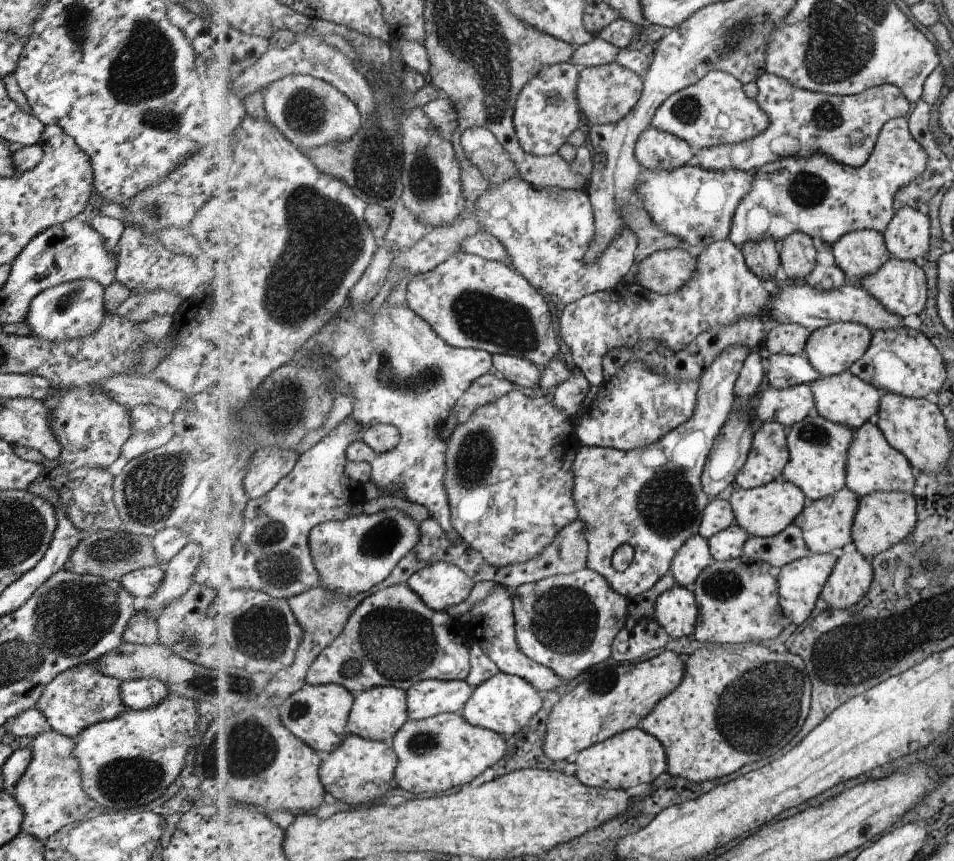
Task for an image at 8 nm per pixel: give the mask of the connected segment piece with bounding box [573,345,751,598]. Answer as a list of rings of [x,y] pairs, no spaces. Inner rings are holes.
[[[744,345],[725,349],[700,380],[695,414],[684,425],[675,427],[656,443],[630,451],[582,445],[577,453],[573,463],[576,476],[574,498],[579,509],[579,519],[587,525],[584,535],[589,545],[588,567],[600,572],[617,592],[626,597],[636,597],[652,589],[671,572],[673,561],[681,547],[690,538],[700,534],[704,510],[713,499],[705,492],[702,483],[704,468],[720,432],[732,414],[736,402],[734,388],[749,354],[750,349]],[[623,544],[629,544],[634,549],[634,557],[624,571],[618,572],[613,568],[613,554]]]

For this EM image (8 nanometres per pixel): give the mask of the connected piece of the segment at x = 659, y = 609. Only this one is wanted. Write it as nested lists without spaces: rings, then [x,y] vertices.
[[[675,585],[670,591],[664,592],[656,604],[656,617],[672,638],[683,638],[694,634],[699,620],[700,608],[696,601],[696,593],[692,588]]]

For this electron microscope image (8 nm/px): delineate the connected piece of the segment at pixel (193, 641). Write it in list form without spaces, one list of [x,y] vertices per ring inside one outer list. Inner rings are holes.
[[[200,576],[181,596],[165,603],[155,618],[159,643],[185,661],[191,661],[208,669],[235,666],[233,650],[235,650],[236,636],[230,624],[220,627],[219,623],[211,622],[207,616],[207,607],[215,593],[216,590],[210,589]]]

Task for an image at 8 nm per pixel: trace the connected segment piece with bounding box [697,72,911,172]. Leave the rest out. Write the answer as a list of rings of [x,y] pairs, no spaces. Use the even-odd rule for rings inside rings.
[[[765,72],[757,84],[759,96],[756,99],[769,115],[769,128],[742,143],[701,149],[697,158],[703,168],[718,171],[736,168],[753,172],[779,159],[810,157],[817,153],[844,165],[862,167],[873,154],[885,123],[895,117],[907,117],[911,110],[911,101],[904,92],[889,83],[856,95],[830,95],[794,87],[784,78]]]

